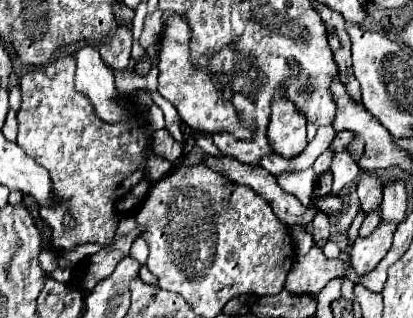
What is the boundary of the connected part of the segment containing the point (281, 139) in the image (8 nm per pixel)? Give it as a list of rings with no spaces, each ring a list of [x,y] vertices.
[[[277,92],[273,100],[267,136],[271,138],[273,150],[283,158],[299,156],[307,148],[305,118],[295,110],[291,102],[287,102],[287,98],[281,92]]]

